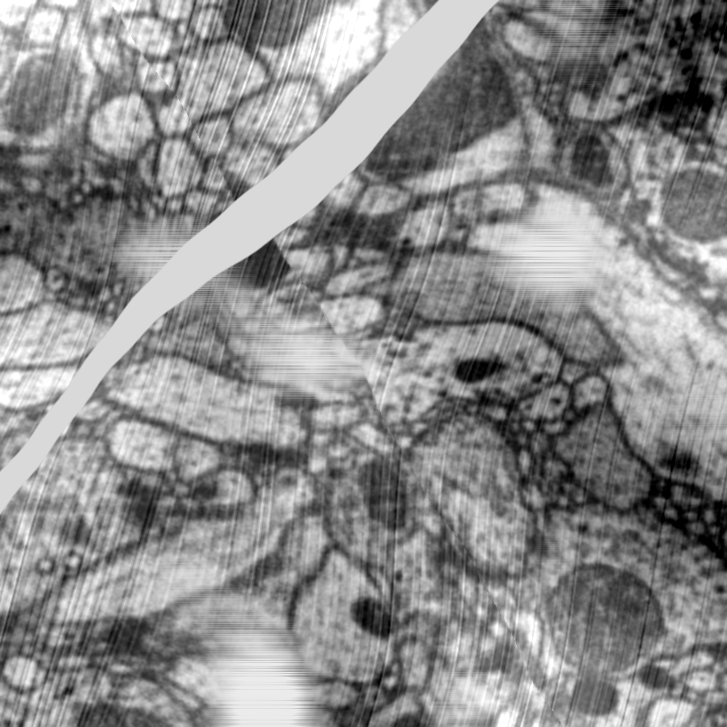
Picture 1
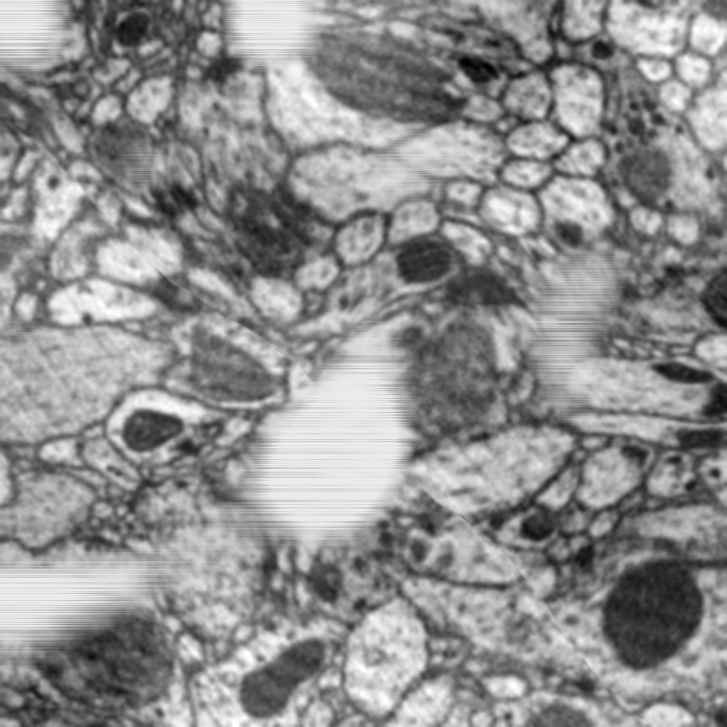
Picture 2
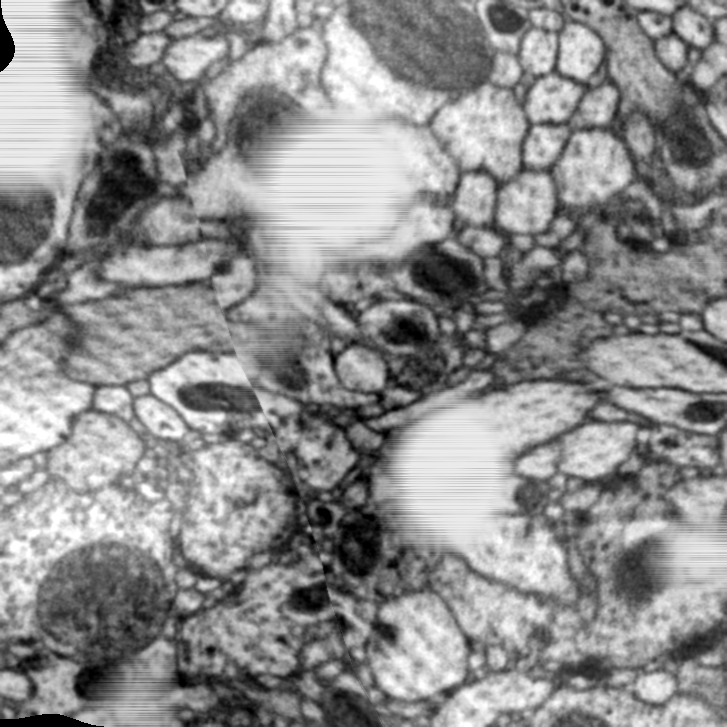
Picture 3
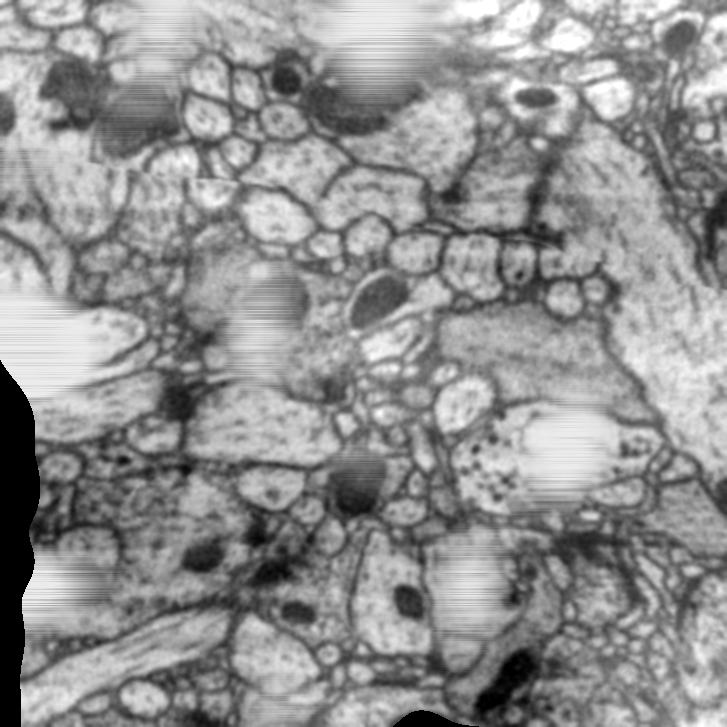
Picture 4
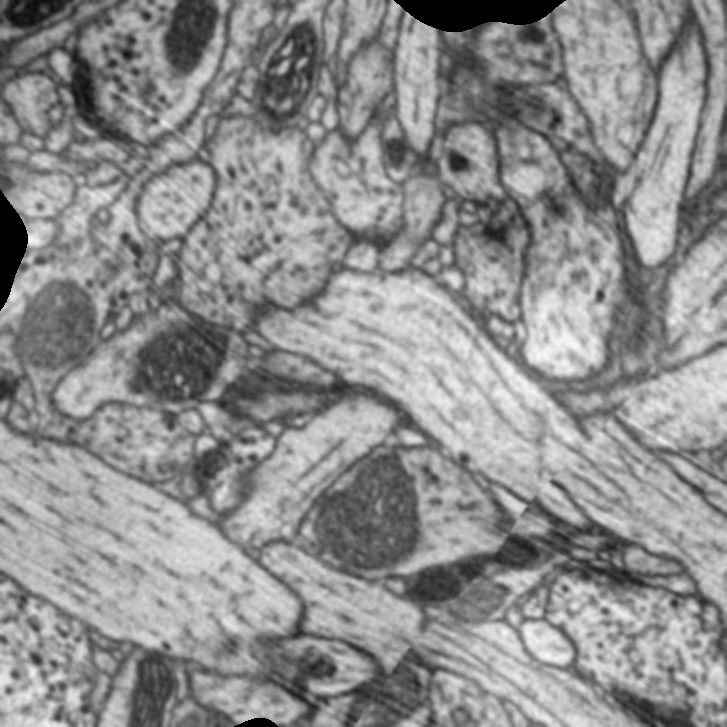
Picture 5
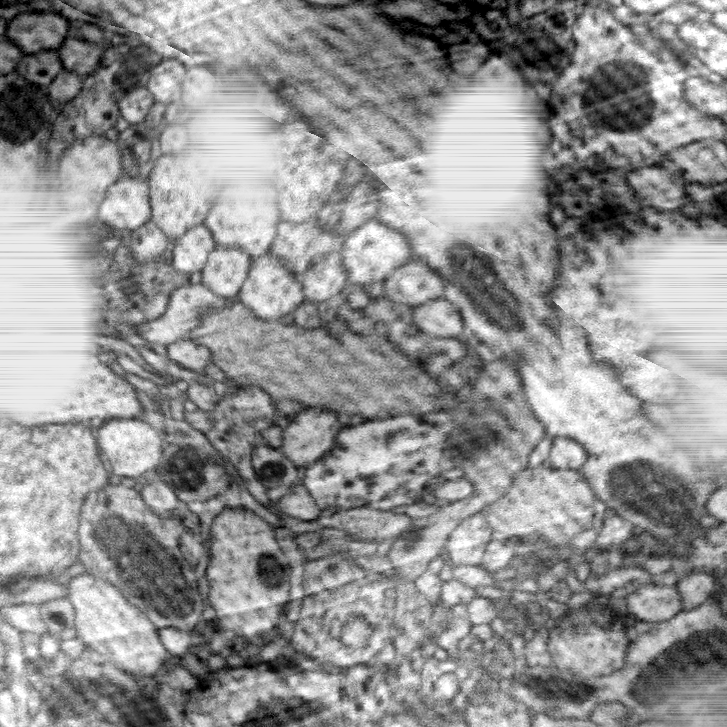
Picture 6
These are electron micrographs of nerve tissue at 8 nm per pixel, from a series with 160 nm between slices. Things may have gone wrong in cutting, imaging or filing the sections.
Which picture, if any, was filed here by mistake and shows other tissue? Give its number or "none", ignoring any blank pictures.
5

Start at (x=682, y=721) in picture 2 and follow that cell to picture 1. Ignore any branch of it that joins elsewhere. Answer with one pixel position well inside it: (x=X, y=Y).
(x=22, y=672)

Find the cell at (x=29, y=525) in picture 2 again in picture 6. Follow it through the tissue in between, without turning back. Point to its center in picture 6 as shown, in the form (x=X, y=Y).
(x=542, y=503)

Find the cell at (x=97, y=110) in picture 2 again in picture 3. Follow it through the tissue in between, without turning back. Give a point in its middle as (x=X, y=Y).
(x=148, y=47)

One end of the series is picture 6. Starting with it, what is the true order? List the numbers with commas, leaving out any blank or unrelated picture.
6, 4, 1, 3, 2

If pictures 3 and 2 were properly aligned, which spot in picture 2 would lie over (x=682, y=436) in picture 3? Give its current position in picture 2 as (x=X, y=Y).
(x=687, y=465)

